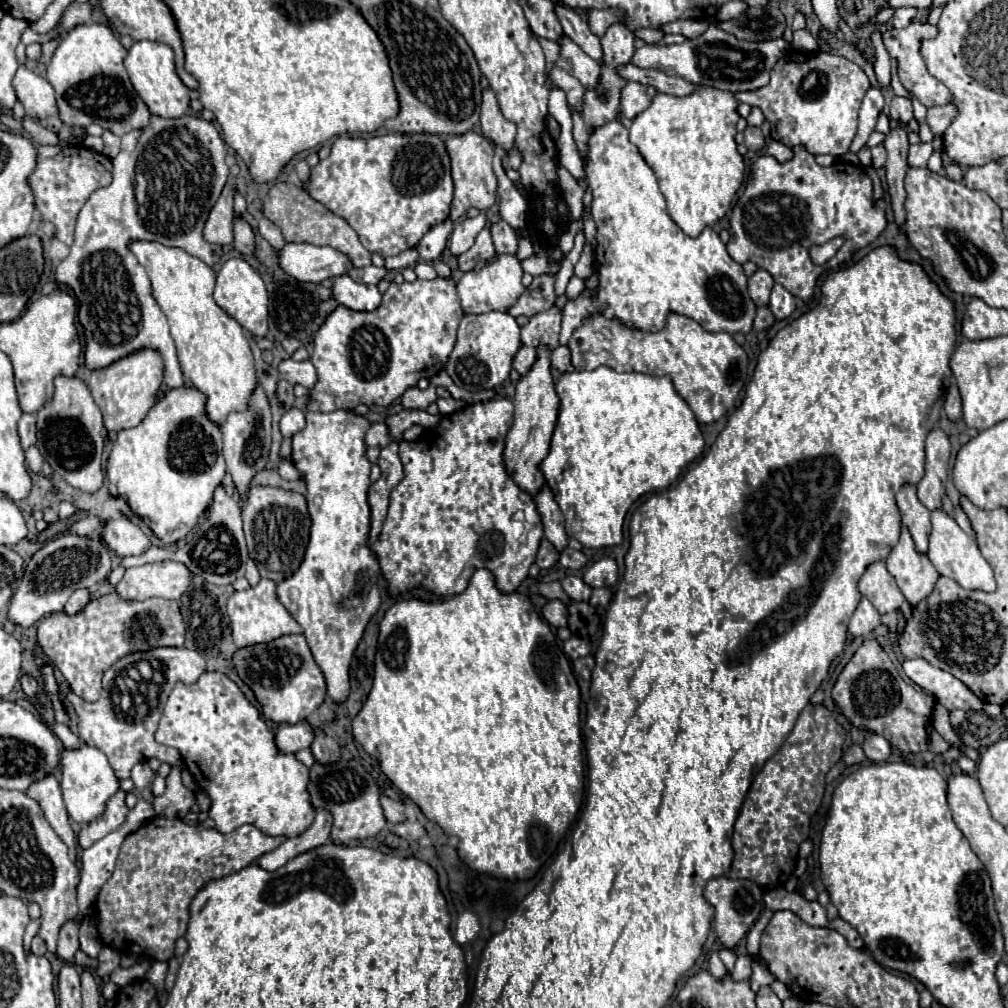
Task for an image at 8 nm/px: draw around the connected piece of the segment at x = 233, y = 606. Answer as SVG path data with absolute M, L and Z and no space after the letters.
M262 578L256 586L250 586L248 590L234 592L228 600L228 614L230 614L232 638L234 638L234 644L238 648L264 644L264 642L272 642L272 640L286 636L286 634L300 634L302 632L302 626L278 602L276 584L268 578Z

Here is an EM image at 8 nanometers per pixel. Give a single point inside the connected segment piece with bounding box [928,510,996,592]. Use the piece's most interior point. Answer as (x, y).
(954, 554)

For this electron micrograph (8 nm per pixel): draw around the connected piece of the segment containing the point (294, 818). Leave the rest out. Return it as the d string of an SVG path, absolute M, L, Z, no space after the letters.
M204 672L194 684L178 682L166 702L164 714L156 730L156 742L172 746L180 752L182 762L194 776L198 786L212 800L208 816L216 822L216 830L228 834L242 824L254 824L268 836L298 836L314 818L314 806L308 794L310 768L304 766L294 754L282 754L274 740L274 728L254 708L244 692L224 672Z

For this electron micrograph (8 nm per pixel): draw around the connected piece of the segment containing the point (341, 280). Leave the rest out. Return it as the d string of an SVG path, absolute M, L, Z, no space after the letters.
M348 274L334 278L332 294L338 304L352 310L374 310L380 306L382 294L372 284L362 284L352 280Z

